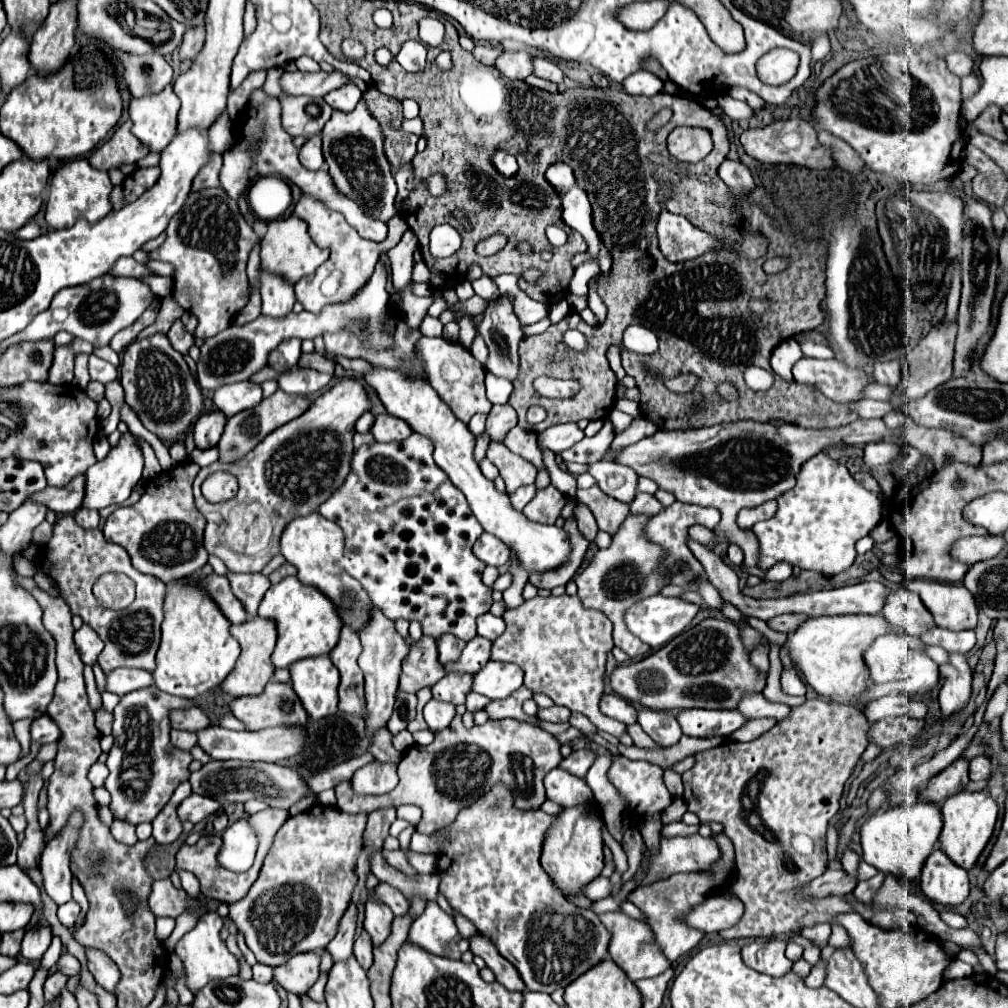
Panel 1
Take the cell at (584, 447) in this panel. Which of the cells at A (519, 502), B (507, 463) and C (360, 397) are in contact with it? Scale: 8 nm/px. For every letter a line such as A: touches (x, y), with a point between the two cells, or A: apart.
A: apart
B: apart
C: apart

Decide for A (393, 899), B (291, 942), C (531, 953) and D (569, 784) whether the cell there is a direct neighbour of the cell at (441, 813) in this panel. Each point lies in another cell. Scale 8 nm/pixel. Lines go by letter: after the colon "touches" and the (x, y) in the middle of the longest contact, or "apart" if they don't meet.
A: apart
B: touches (350, 812)
C: touches (484, 795)
D: touches (543, 783)

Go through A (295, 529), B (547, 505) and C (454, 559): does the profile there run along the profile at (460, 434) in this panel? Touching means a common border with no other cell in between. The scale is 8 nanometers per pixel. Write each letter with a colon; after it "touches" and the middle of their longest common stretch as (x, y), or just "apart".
A: apart
B: touches (535, 521)
C: touches (449, 479)

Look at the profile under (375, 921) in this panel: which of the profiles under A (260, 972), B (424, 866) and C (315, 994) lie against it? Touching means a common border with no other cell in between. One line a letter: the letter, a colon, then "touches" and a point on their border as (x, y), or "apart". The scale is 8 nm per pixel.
A: apart
B: apart
C: apart

